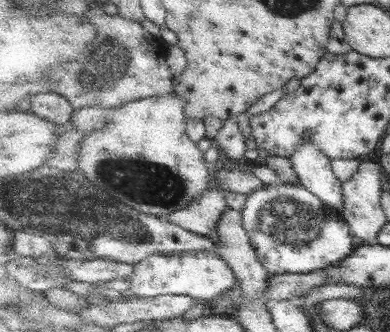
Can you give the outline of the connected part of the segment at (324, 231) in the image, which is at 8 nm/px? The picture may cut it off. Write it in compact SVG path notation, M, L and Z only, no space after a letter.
M277 181L252 193L248 196L246 209L243 211L243 220L245 229L249 232L252 244L262 263L274 275L285 273L305 274L320 269L329 269L352 256L359 245L359 241L352 234L348 220L302 185L292 186Z

